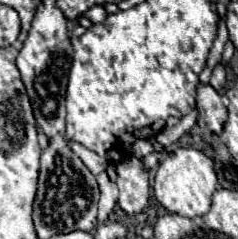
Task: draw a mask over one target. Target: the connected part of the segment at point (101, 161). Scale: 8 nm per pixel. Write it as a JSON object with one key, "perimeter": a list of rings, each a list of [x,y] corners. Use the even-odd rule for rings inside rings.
{"perimeter":[[[67,141],[67,145],[69,145],[69,149],[87,165],[87,169],[89,169],[93,175],[105,171],[105,157],[99,157],[97,153],[93,153],[91,149],[87,149],[87,147],[83,147],[81,143],[75,143],[75,141]]]}

